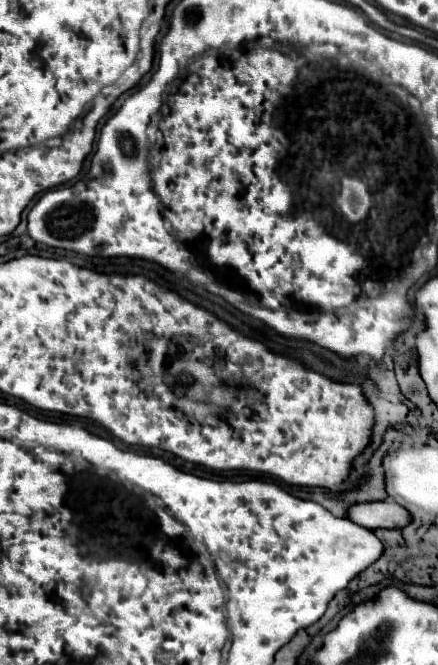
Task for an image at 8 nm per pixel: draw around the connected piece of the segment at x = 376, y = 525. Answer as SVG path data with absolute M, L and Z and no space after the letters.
M378 501L350 507L348 519L368 529L402 529L412 521L412 515L394 501Z

